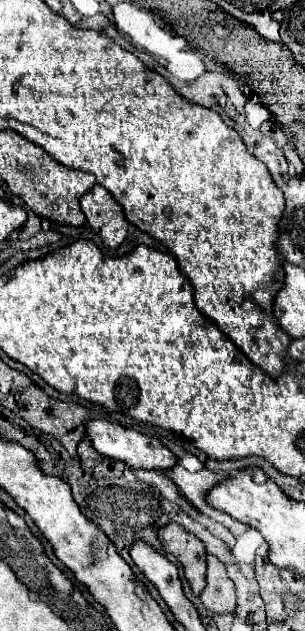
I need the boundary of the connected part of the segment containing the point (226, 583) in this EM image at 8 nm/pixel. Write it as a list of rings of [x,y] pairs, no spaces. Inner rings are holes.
[[[207,556],[207,586],[199,594],[199,600],[213,614],[233,614],[235,612],[235,588],[227,576],[225,564],[215,556]]]

